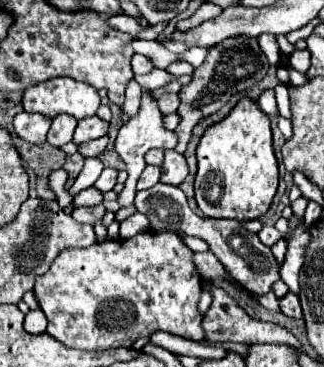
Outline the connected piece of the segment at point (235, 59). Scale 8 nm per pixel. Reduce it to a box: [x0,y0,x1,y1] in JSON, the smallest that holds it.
[174,36,270,154]

